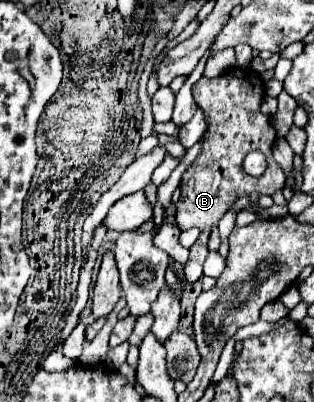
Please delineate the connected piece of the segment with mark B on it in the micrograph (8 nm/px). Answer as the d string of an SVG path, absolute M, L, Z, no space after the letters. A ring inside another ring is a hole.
M232 68L222 76L206 78L202 76L194 86L192 94L196 100L196 106L204 112L206 120L206 132L202 138L202 150L192 162L192 166L182 174L180 180L180 200L176 202L176 222L180 230L188 230L196 226L200 230L200 238L190 248L190 258L186 262L186 280L196 282L202 278L202 266L208 256L208 236L214 226L218 226L218 220L228 212L232 202L238 196L258 192L272 196L276 190L282 190L286 184L284 170L274 162L272 158L272 146L276 140L272 118L262 114L262 98L264 98L264 80L258 72L250 68ZM260 150L266 160L268 168L262 178L248 176L242 170L242 160L248 152Z

